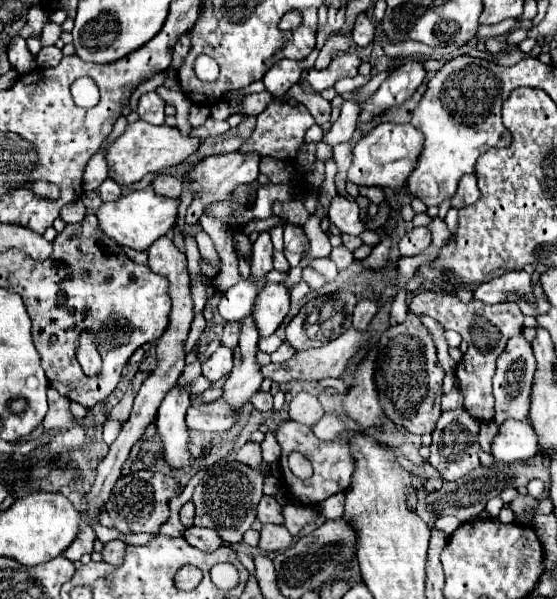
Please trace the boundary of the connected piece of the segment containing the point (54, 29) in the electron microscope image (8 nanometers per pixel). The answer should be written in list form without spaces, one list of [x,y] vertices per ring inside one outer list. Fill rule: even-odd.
[[[48,20],[42,31],[42,42],[43,47],[55,45],[59,40],[62,29],[60,25]]]

